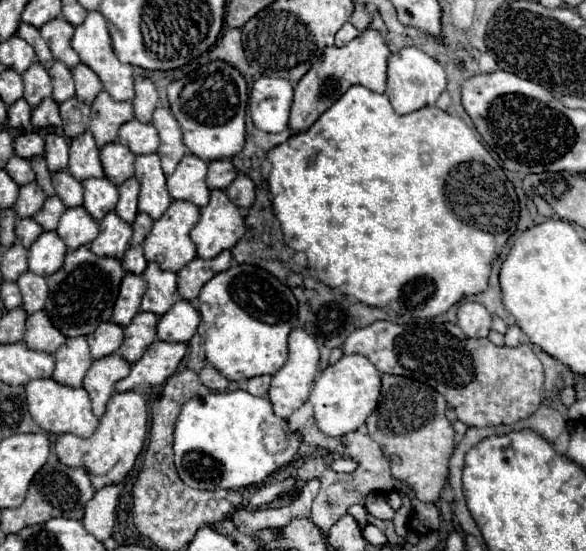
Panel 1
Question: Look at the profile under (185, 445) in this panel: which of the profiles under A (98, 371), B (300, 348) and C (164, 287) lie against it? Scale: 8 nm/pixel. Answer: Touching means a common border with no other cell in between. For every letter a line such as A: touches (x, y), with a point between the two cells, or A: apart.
A: apart
B: touches (273, 410)
C: apart

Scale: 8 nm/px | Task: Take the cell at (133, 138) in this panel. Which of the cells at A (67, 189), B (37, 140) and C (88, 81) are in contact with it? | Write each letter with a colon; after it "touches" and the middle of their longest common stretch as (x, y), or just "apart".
A: apart
B: apart
C: apart

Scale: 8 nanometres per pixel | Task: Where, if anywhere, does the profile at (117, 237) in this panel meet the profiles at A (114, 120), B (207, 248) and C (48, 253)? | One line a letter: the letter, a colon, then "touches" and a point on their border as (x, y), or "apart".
A: apart
B: apart
C: apart

